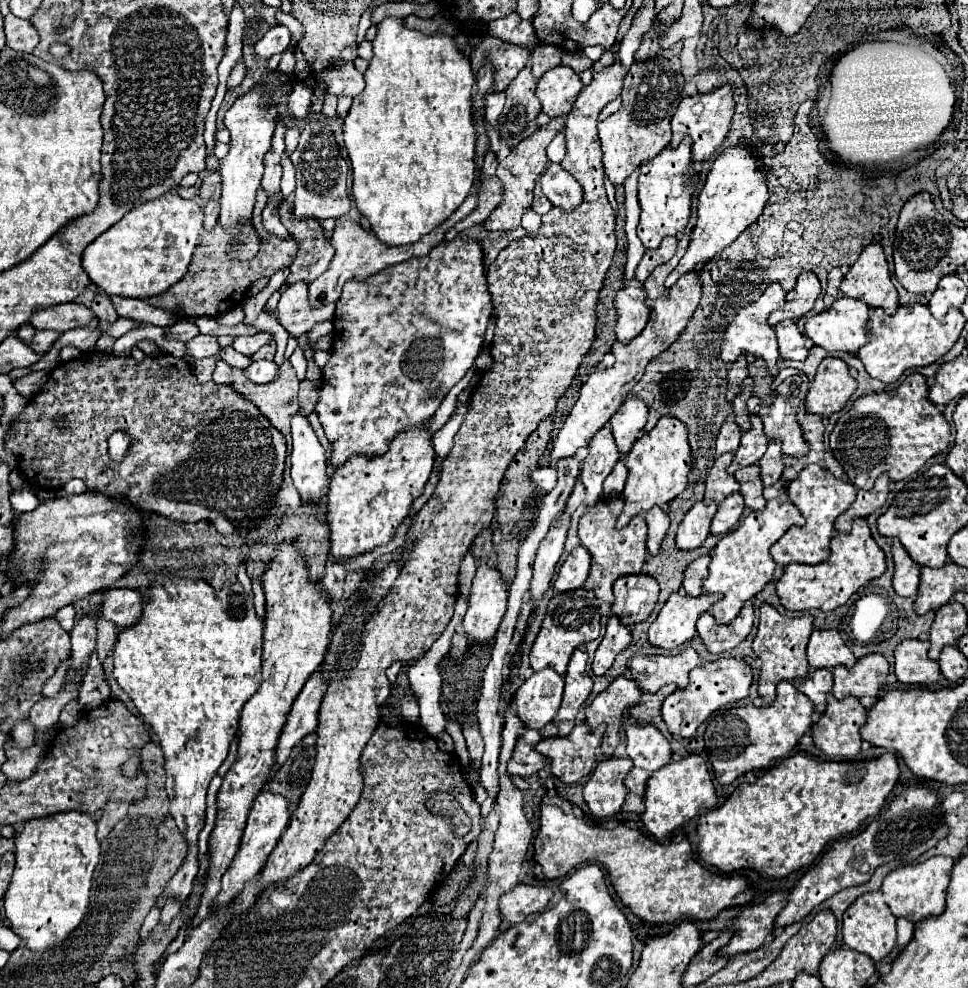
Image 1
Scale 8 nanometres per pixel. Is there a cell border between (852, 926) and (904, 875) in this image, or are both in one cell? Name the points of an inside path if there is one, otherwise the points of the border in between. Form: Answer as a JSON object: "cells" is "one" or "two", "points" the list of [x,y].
{"cells":"two","points":[[880,889],[881,892],[883,892],[883,896],[885,902],[887,903],[887,906],[891,909],[891,912],[896,916],[896,918]]}

